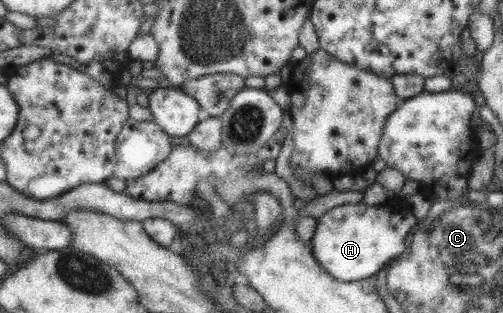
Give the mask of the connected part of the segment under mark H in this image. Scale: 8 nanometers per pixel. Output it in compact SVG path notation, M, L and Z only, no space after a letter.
M343 203L325 210L320 217L316 217L316 225L313 236L310 240L310 249L313 258L318 265L331 278L340 280L341 282L351 282L361 280L361 278L373 277L380 268L388 267L390 263L398 259L398 255L403 252L405 244L405 236L411 232L417 219L409 212L397 212L397 214L389 214L383 216L383 208L377 206L367 206L367 204L359 203Z

